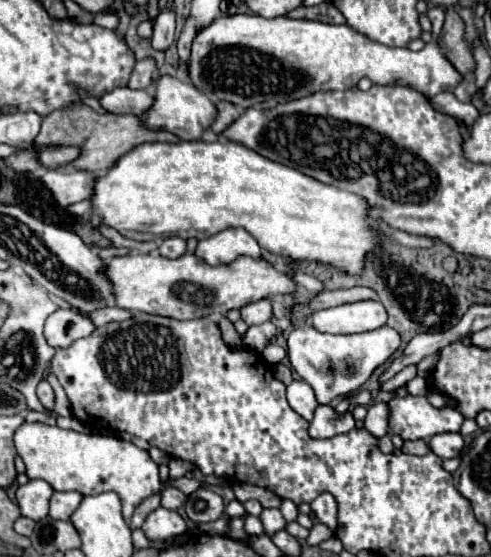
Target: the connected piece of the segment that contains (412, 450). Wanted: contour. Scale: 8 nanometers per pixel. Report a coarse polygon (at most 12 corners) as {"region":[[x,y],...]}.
{"region":[[406,441],[402,451],[410,455],[426,455],[426,441]]}

